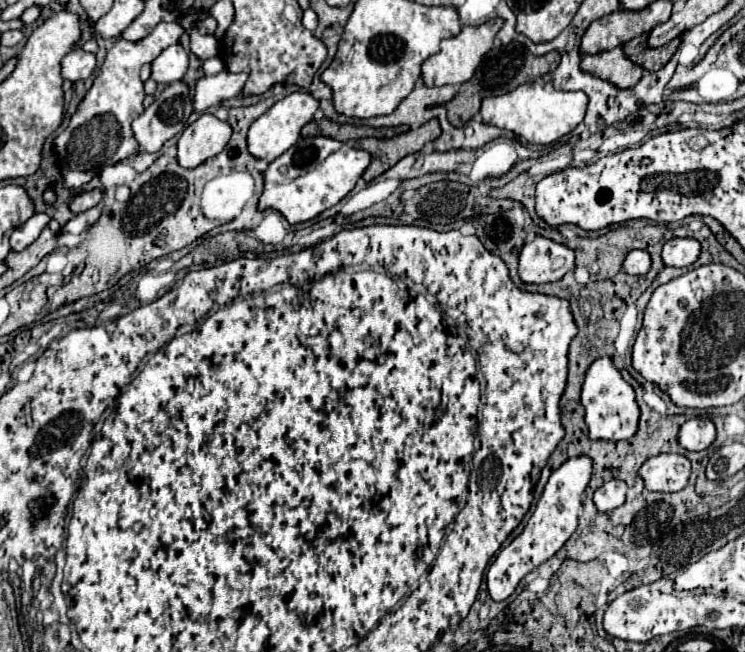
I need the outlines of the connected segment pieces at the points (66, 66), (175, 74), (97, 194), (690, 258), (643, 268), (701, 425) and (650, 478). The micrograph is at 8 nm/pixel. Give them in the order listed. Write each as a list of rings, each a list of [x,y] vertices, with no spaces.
[[[72,49],[60,63],[62,77],[68,81],[88,79],[96,67],[96,57],[84,49]]]
[[[180,43],[166,47],[154,61],[152,61],[152,79],[156,83],[174,83],[184,77],[188,69],[188,53],[182,49]]]
[[[92,189],[92,191],[86,191],[86,193],[80,193],[74,197],[74,201],[70,203],[70,209],[74,213],[82,213],[82,211],[88,211],[90,207],[98,205],[102,201],[102,191],[100,189]]]
[[[694,237],[670,239],[662,249],[662,259],[670,267],[688,267],[698,259],[700,251],[702,247]]]
[[[642,249],[630,251],[630,253],[626,255],[626,259],[624,259],[624,271],[626,271],[628,275],[646,275],[646,273],[650,271],[650,267],[652,267],[652,259],[650,259],[650,255],[648,255],[646,251],[642,251]]]
[[[704,417],[702,419],[690,419],[680,427],[680,445],[686,447],[688,451],[704,451],[712,445],[716,439],[716,427],[714,423]]]
[[[662,453],[650,457],[640,469],[640,477],[644,479],[646,489],[660,493],[684,489],[688,485],[690,473],[692,473],[690,459],[678,453]]]

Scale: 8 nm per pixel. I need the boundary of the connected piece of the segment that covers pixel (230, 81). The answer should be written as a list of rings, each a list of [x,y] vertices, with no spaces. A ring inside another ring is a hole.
[[[222,71],[212,77],[202,77],[196,85],[194,95],[196,111],[202,113],[208,107],[214,107],[226,99],[240,95],[246,79],[248,79],[246,73],[230,73],[230,71]]]

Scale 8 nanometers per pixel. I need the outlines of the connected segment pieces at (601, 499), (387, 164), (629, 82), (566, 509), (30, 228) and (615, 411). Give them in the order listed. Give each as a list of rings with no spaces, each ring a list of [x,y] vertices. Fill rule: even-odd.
[[[610,479],[606,481],[600,489],[596,489],[594,493],[594,503],[598,507],[598,511],[612,511],[616,507],[620,507],[626,501],[626,491],[628,485],[620,479]]]
[[[436,119],[424,123],[418,129],[406,131],[392,139],[358,139],[354,145],[372,155],[372,163],[364,171],[364,181],[374,181],[378,175],[396,165],[402,157],[424,149],[428,143],[440,137],[440,125]]]
[[[622,47],[602,51],[598,55],[584,55],[580,69],[600,79],[606,79],[608,83],[614,83],[618,89],[630,89],[642,77],[642,67],[632,63],[624,55]]]
[[[574,457],[574,459],[568,459],[560,469],[556,469],[550,475],[528,525],[524,527],[520,537],[512,539],[512,543],[506,545],[498,553],[498,557],[494,559],[494,563],[488,569],[486,583],[488,583],[488,591],[494,601],[508,599],[516,591],[522,577],[528,575],[530,571],[534,571],[544,561],[548,561],[576,531],[578,513],[582,507],[582,493],[592,475],[590,471],[592,471],[592,461],[588,457]]]
[[[34,213],[26,223],[22,223],[20,227],[14,229],[14,233],[10,235],[10,245],[14,251],[22,251],[26,249],[38,235],[40,231],[48,225],[50,217],[46,213]]]
[[[609,357],[596,359],[588,370],[590,375],[586,375],[586,381],[582,387],[582,405],[586,409],[584,419],[592,439],[608,439],[608,441],[630,439],[638,431],[638,419],[640,419],[640,409],[638,409],[632,385],[622,379],[620,371],[614,369]]]

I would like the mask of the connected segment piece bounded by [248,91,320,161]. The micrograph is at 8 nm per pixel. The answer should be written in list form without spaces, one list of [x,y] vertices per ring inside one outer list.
[[[306,91],[290,93],[284,99],[276,101],[262,117],[258,117],[250,125],[250,131],[248,131],[248,151],[250,151],[250,155],[254,155],[256,159],[266,159],[266,161],[274,161],[276,157],[280,157],[284,151],[288,151],[300,139],[300,129],[308,121],[312,121],[318,105],[320,103]]]

